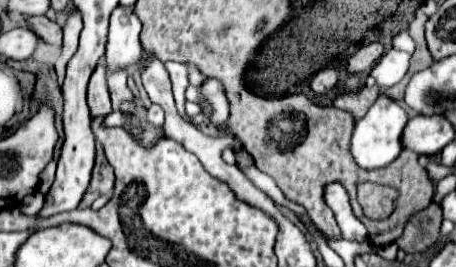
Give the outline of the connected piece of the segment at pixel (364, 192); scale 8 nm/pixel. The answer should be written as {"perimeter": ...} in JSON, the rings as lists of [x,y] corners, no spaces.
{"perimeter":[[[373,182],[357,184],[357,198],[363,208],[363,214],[371,220],[383,220],[395,210],[395,198],[399,192],[391,186],[381,186]]]}

